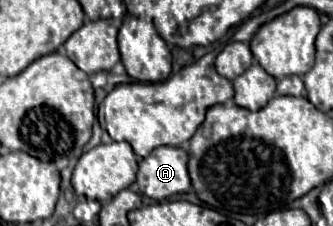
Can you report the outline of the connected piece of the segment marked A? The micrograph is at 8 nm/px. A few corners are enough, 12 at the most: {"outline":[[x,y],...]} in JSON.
{"outline":[[160,146],[142,158],[140,194],[164,200],[190,188],[188,152]]}

